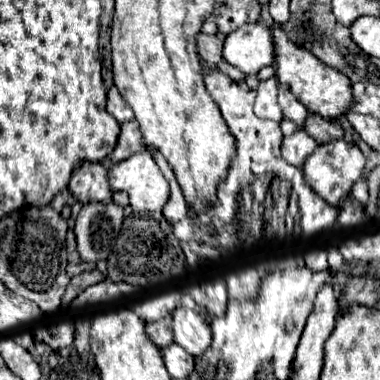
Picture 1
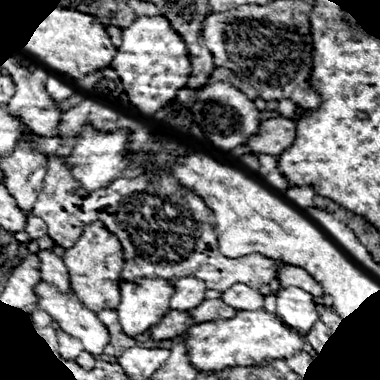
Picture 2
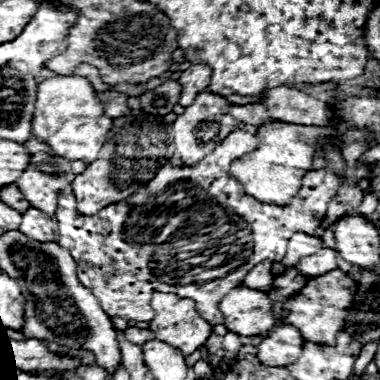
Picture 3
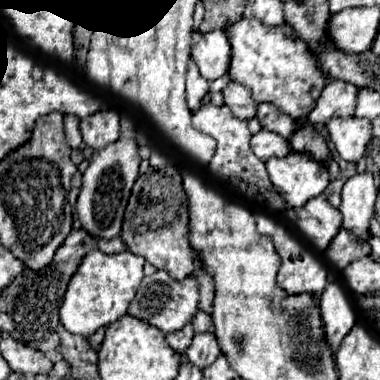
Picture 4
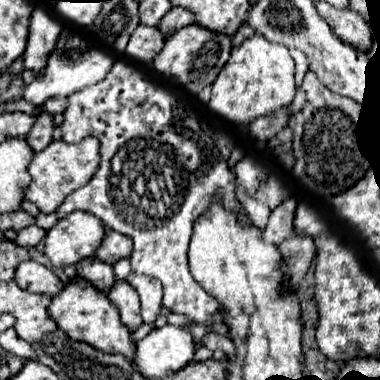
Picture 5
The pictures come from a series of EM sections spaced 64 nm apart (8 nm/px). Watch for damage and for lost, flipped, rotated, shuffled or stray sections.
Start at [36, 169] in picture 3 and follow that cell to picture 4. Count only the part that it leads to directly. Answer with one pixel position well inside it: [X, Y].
[170, 305]

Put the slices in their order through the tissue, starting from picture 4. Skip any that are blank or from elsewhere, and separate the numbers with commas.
4, 2, 1, 5, 3

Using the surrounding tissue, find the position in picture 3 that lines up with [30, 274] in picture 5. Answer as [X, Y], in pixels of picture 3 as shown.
[276, 351]

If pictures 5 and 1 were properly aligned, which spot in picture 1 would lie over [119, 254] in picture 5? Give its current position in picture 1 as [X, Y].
[295, 144]

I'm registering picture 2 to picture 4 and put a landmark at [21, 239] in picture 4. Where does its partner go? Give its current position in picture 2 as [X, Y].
[245, 21]

